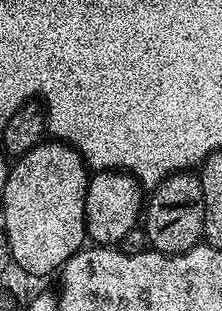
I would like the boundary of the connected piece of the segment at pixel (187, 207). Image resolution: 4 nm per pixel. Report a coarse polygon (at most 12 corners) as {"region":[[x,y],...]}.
{"region":[[191,170],[147,196],[142,228],[151,250],[201,246],[206,205]]}

